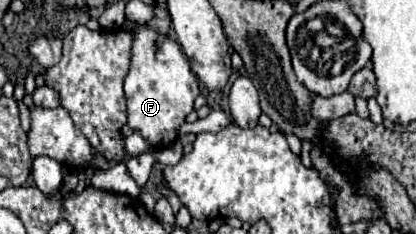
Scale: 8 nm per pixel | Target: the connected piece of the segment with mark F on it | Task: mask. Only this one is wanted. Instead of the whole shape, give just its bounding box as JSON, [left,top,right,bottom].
[123,21,201,151]

